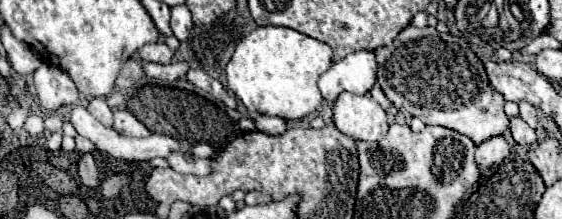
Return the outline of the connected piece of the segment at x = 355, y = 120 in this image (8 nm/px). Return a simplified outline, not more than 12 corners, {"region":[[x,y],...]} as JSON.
{"region":[[343,92],[335,126],[353,140],[387,134],[387,114],[371,96]]}

